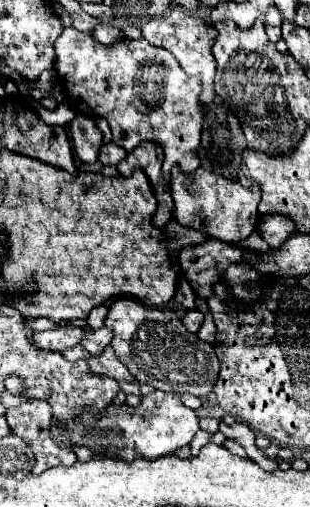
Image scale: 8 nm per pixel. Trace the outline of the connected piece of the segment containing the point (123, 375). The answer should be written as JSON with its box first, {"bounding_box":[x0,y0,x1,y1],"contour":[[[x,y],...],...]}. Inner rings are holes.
{"bounding_box":[90,346,134,382],"contour":[[[108,346],[108,348],[104,348],[104,352],[98,356],[98,358],[92,358],[90,356],[90,366],[92,366],[92,370],[98,374],[98,376],[108,376],[108,378],[114,378],[114,380],[118,380],[118,382],[122,382],[122,380],[128,380],[128,382],[132,382],[134,378],[128,374],[128,368],[116,358],[116,354],[114,354],[114,350]]]}

